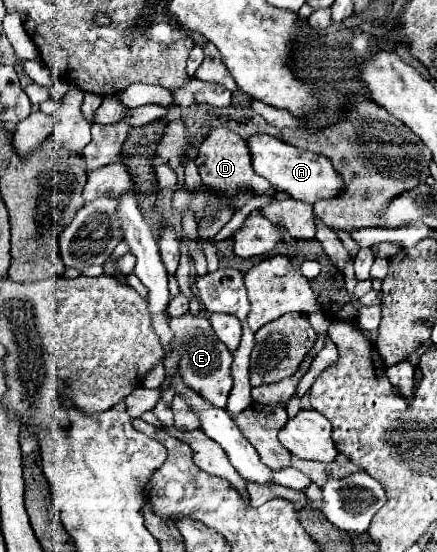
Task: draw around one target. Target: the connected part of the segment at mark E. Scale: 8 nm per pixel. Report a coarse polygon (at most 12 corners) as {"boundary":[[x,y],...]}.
{"boundary":[[204,315],[170,319],[184,381],[226,407],[232,355]]}

